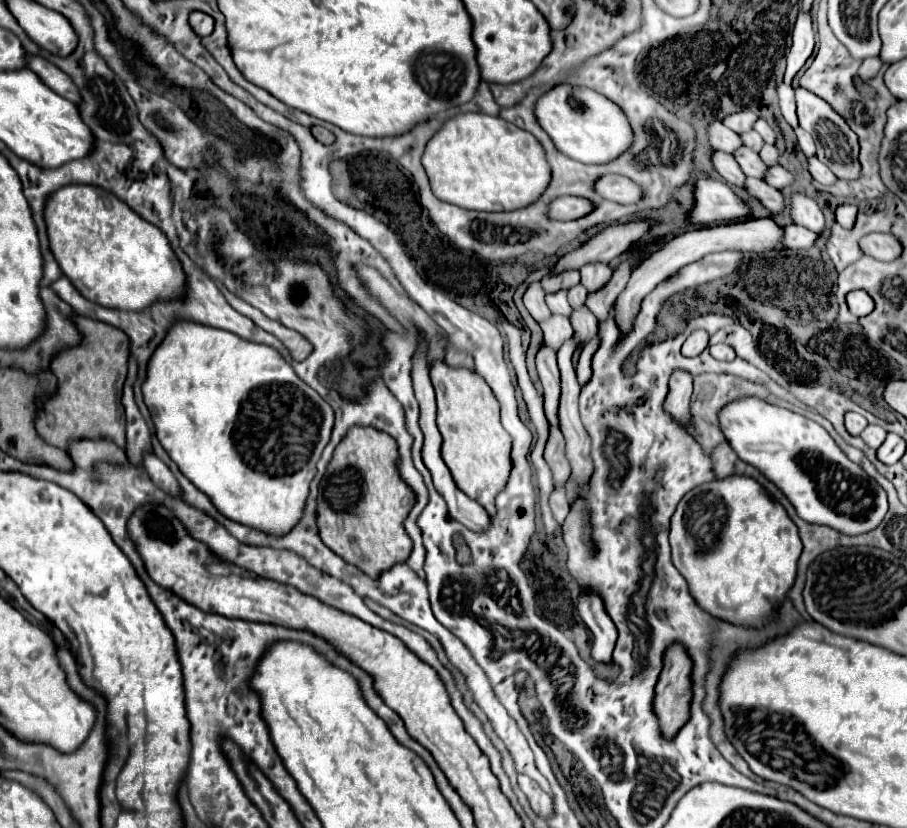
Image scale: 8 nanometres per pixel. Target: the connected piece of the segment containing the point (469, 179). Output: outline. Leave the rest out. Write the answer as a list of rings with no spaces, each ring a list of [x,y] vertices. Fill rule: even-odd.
[[[465,112],[445,120],[425,144],[421,164],[439,200],[467,210],[503,212],[521,208],[537,200],[549,180],[543,148],[529,132],[515,128],[499,116],[479,112]]]

